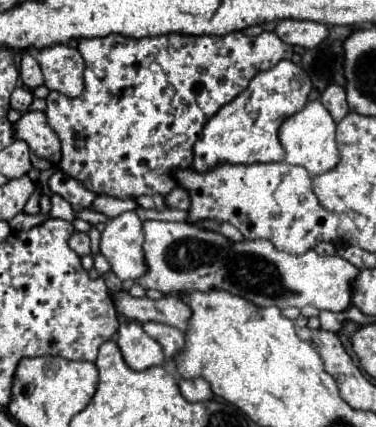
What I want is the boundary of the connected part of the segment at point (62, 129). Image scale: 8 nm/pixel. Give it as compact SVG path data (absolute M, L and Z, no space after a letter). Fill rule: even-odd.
M241 31L235 33L227 33L223 37L215 37L215 35L207 35L207 37L193 37L193 35L159 35L159 37L145 37L145 39L131 39L131 37L123 37L123 35L107 35L103 39L81 39L79 41L79 51L85 59L85 89L79 97L69 99L69 97L59 97L57 93L49 93L47 95L47 121L53 127L53 131L57 133L59 141L61 141L61 159L59 161L59 169L65 171L65 175L81 181L89 191L95 193L105 193L105 195L115 195L119 199L131 199L131 195L167 195L177 183L173 179L173 171L175 169L185 169L191 167L193 163L193 143L201 137L203 125L207 123L207 119L215 113L215 105L217 109L221 109L225 103L229 103L233 97L237 97L241 91L245 91L245 87L249 85L249 81L255 77L255 73L259 71L267 71L271 67L275 67L281 59L291 59L293 55L293 46L283 43L275 33L263 31L257 37L247 37ZM151 63L157 63L161 67L159 73L151 71ZM177 135L185 135L185 141L173 145L169 149L169 143L173 137Z

